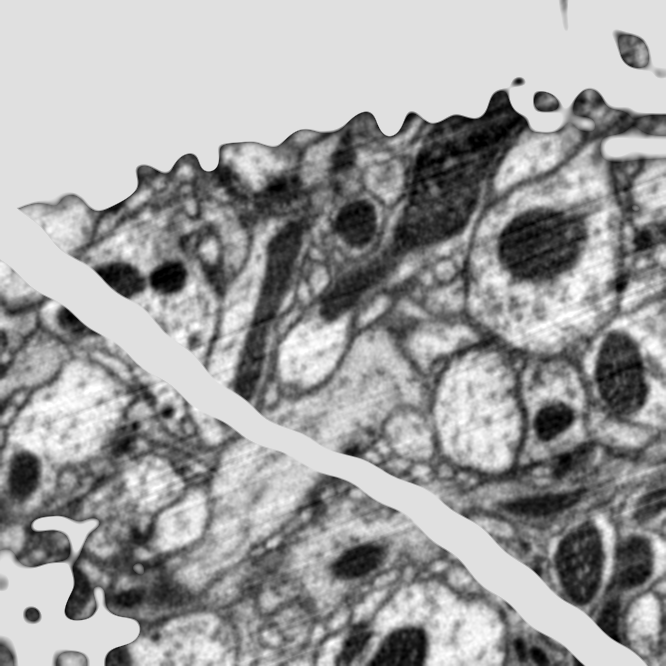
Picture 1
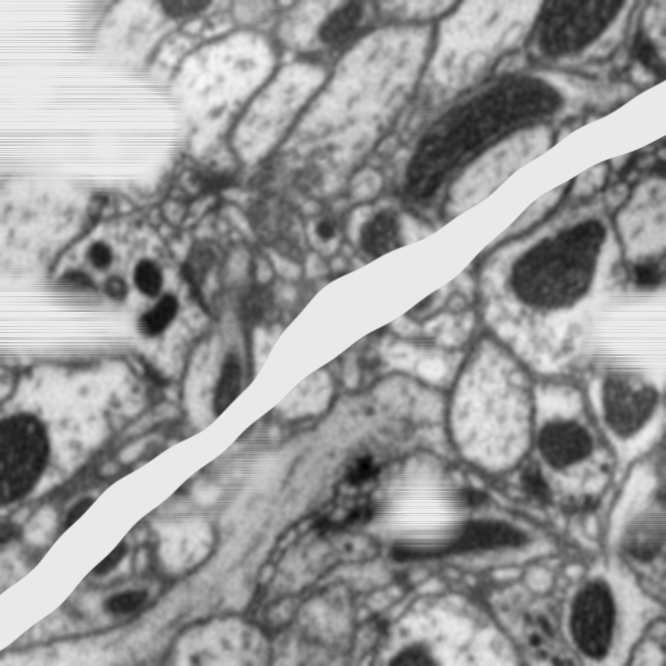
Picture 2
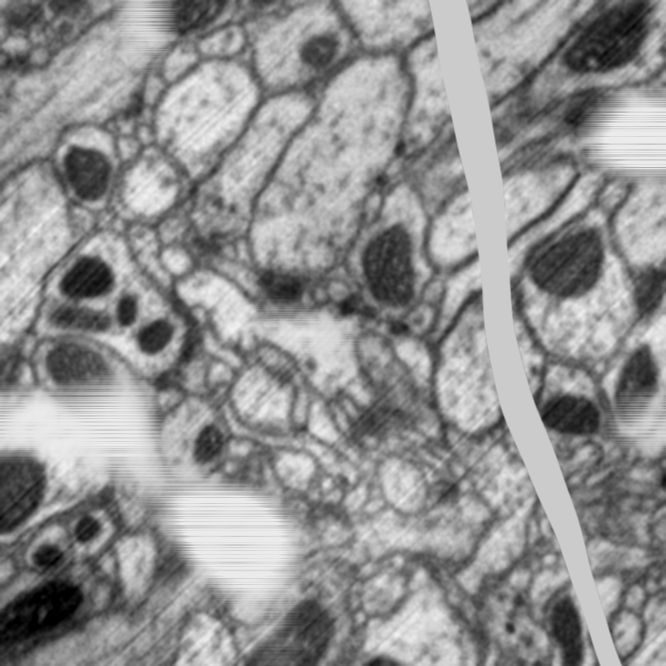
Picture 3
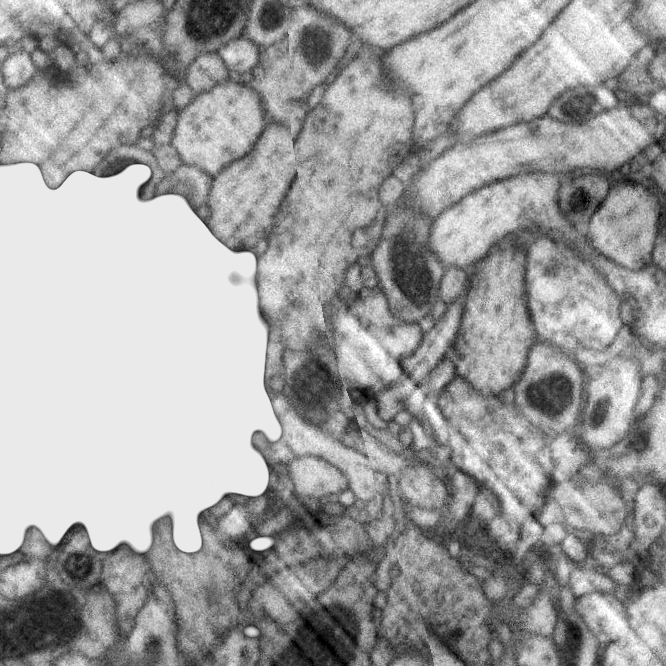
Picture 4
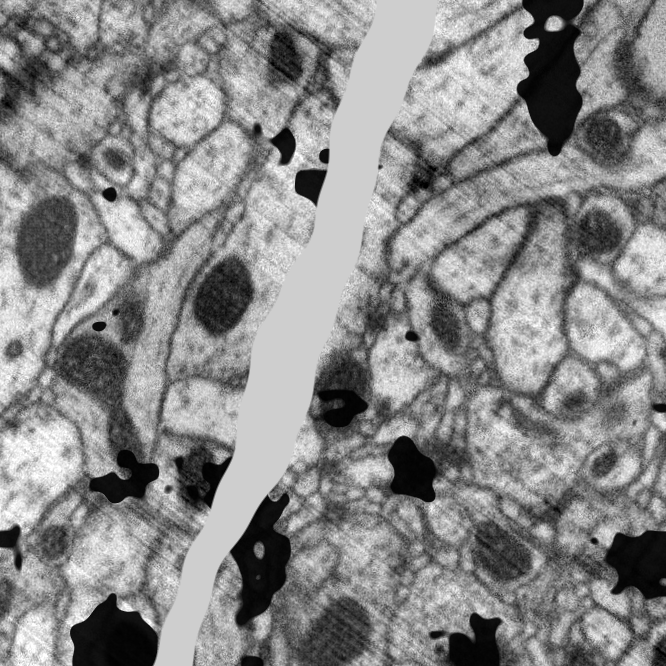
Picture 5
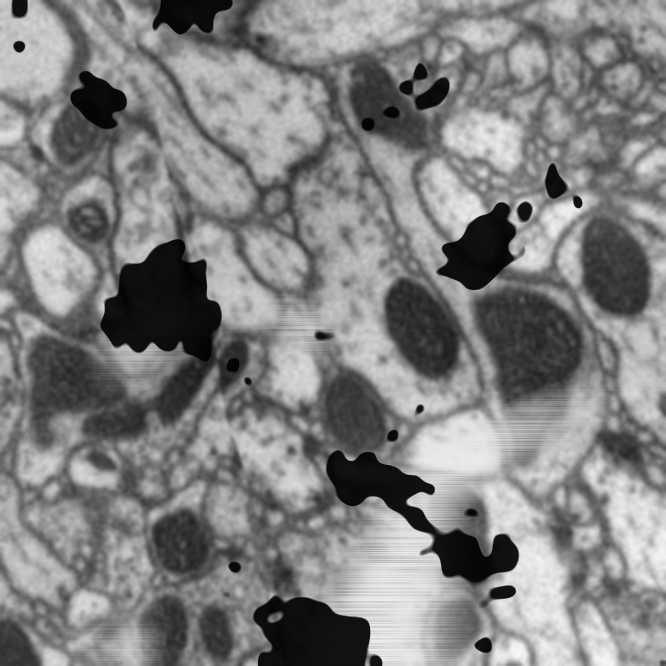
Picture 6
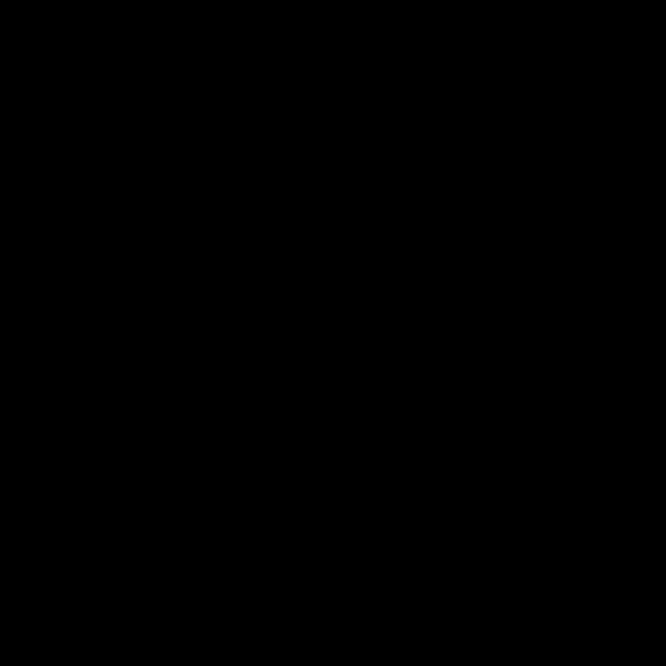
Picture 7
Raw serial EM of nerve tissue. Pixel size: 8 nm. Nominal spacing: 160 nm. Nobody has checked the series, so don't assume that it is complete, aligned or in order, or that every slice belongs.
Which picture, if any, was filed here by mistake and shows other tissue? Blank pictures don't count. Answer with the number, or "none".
none

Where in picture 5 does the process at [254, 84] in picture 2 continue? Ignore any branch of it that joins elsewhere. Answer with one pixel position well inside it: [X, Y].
[187, 112]

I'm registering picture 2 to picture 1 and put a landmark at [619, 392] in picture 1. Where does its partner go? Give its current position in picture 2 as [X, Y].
[618, 419]

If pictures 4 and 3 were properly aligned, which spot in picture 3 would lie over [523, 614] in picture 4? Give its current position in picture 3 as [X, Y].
[517, 630]

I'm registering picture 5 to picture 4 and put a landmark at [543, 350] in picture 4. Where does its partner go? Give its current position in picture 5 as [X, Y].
[572, 373]

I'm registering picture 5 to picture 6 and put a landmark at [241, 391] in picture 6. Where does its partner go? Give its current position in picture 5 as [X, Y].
[449, 382]

